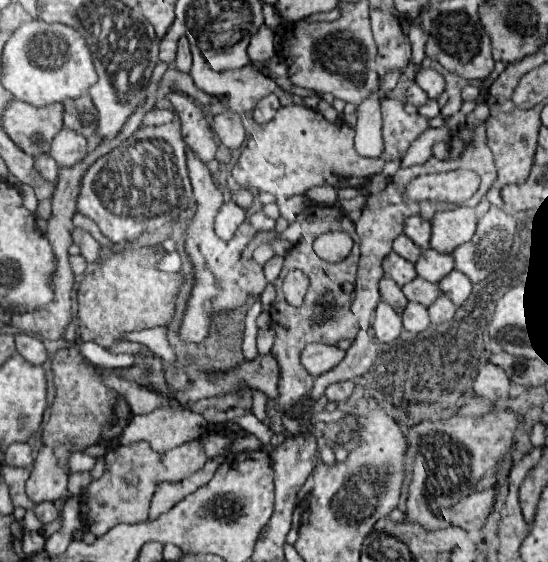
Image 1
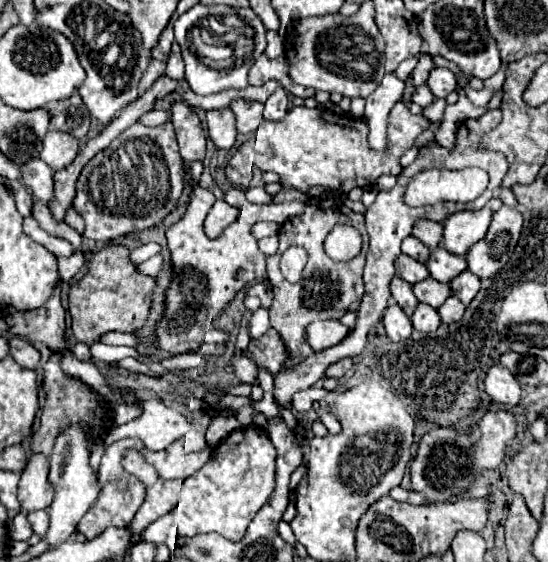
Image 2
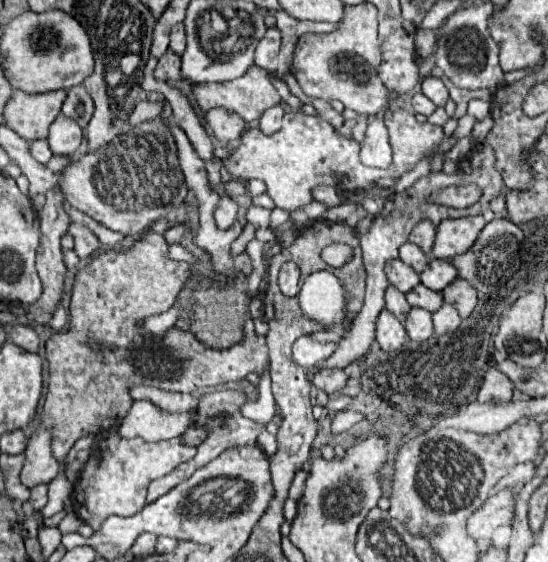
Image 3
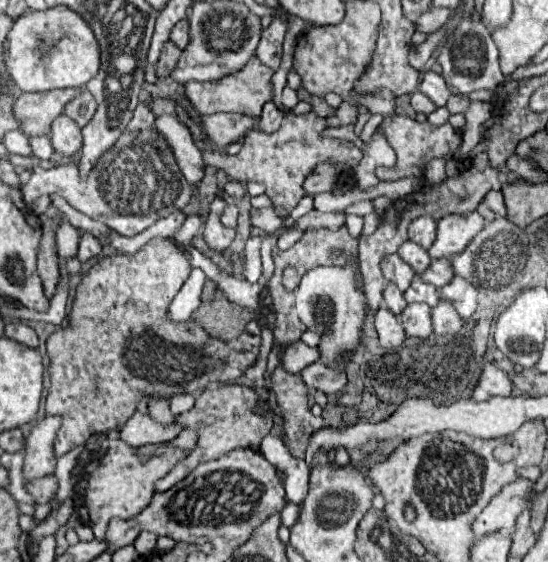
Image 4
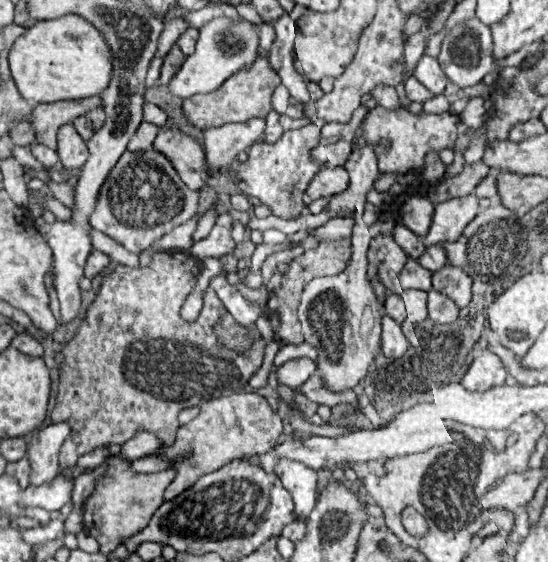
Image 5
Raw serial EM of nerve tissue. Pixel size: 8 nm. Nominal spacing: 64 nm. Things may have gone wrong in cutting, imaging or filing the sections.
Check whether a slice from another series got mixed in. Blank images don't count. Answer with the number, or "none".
none

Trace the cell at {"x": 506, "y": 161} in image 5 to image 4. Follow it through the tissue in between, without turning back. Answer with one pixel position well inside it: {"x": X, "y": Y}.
{"x": 526, "y": 170}

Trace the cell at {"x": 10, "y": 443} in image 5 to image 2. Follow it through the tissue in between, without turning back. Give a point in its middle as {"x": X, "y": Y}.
{"x": 14, "y": 459}

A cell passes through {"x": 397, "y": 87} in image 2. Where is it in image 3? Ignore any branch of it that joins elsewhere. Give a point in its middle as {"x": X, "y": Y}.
{"x": 376, "y": 148}

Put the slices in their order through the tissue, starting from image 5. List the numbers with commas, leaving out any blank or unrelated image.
5, 4, 3, 1, 2

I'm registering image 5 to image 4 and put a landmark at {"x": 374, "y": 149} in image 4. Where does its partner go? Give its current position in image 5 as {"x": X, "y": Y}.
{"x": 370, "y": 137}

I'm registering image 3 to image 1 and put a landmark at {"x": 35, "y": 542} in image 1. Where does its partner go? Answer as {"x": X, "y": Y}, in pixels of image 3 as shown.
{"x": 29, "y": 532}

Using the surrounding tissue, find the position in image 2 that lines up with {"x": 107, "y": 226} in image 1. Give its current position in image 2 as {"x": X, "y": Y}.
{"x": 98, "y": 228}

